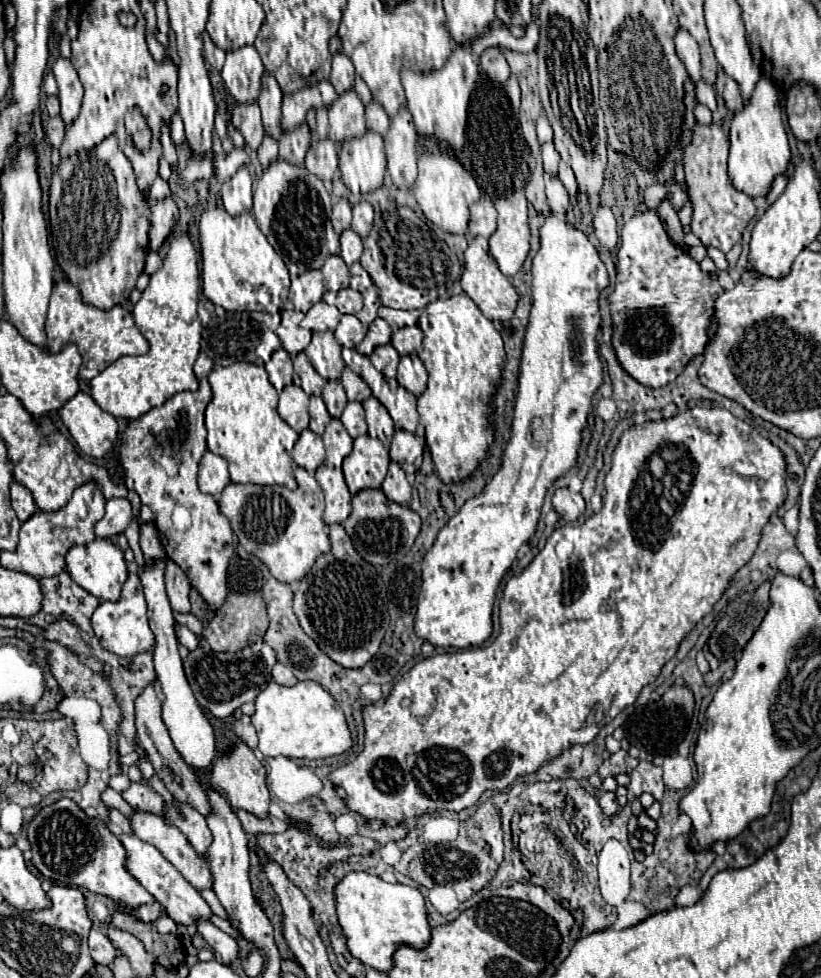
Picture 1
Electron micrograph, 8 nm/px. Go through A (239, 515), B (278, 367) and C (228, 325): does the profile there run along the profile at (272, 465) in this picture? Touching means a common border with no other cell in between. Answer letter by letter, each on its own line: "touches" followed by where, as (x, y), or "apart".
A: touches (272, 485)
B: touches (269, 380)
C: touches (233, 363)

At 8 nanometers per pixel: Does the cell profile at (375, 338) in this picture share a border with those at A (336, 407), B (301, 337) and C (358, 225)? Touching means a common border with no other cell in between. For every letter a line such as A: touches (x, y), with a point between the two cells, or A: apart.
A: apart
B: apart
C: apart

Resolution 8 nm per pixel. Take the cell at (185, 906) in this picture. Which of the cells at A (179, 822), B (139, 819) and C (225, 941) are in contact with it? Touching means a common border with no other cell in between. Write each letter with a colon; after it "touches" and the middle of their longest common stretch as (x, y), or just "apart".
A: apart
B: touches (167, 859)
C: touches (202, 918)

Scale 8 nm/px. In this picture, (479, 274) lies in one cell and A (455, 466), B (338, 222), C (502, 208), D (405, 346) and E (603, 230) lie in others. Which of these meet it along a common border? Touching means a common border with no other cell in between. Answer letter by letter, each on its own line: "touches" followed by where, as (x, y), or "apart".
A: touches (478, 308)
B: apart
C: touches (495, 260)
D: apart
E: apart

